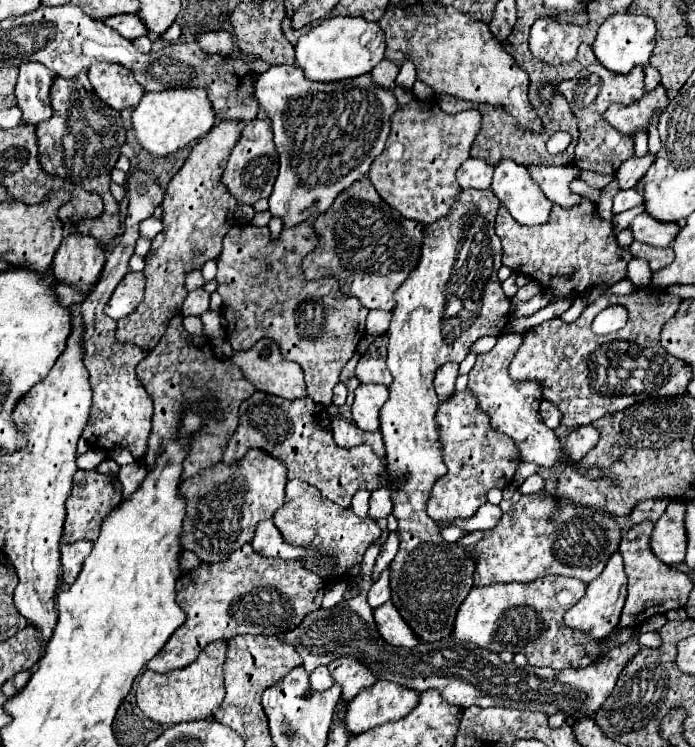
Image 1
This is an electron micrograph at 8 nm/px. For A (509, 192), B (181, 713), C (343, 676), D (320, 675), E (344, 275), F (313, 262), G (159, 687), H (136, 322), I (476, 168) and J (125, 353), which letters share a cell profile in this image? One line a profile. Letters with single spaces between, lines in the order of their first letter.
A
B G
C
D
E F
H
I
J

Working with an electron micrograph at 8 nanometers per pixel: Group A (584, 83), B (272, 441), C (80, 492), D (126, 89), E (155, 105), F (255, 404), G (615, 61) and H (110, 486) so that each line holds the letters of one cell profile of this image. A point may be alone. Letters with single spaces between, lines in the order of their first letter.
A
B F
C H
D
E
G

